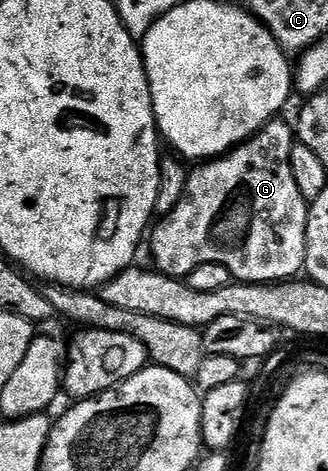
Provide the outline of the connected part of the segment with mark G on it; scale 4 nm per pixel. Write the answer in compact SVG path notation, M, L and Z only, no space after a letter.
M280 121L268 122L241 146L233 146L227 154L205 161L189 173L184 197L174 212L155 223L156 231L154 226L150 234L159 273L184 280L202 264L222 264L235 281L279 284L303 271L310 202L298 192L288 166L293 127Z

